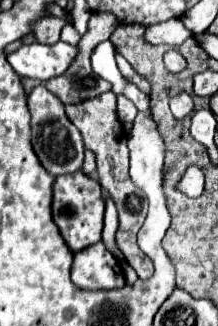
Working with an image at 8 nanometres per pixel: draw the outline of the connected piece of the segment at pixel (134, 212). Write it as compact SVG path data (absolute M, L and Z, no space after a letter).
M111 91L85 100L81 104L69 104L65 106L67 118L81 130L83 140L85 140L85 148L91 150L97 158L97 176L99 176L99 184L103 190L109 192L109 196L113 198L117 212L119 212L119 230L117 230L117 244L121 248L121 252L125 254L125 260L129 262L129 266L137 272L137 276L141 280L147 280L153 276L153 262L147 254L141 252L141 248L137 246L137 232L141 230L141 224L145 220L147 214L147 198L143 196L141 188L137 188L133 184L133 180L129 178L129 150L127 150L127 134L119 122L117 116L117 97Z

